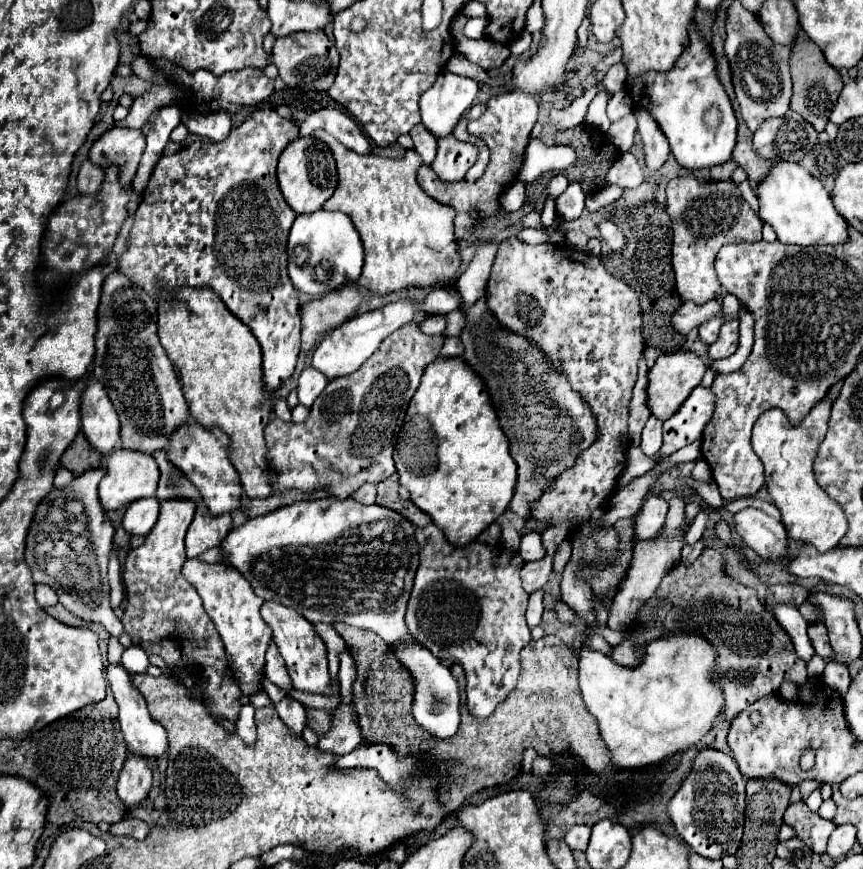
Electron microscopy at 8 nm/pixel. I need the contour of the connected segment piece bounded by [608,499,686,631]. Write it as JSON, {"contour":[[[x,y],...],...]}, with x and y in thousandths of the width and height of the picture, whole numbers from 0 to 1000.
{"contour":[[[776,574],[776,588],[772,595],[772,609],[769,613],[753,623],[753,625],[737,625],[735,629],[735,643],[730,648],[730,655],[725,659],[725,666],[718,671],[716,682],[711,685],[707,694],[707,705],[705,705],[705,722],[714,726],[730,726],[737,717],[737,703],[744,692],[751,692],[758,682],[760,675],[765,673],[769,659],[776,655],[788,643],[788,634],[793,629],[793,616],[790,616],[790,604],[793,604],[793,577],[790,574]]]}

